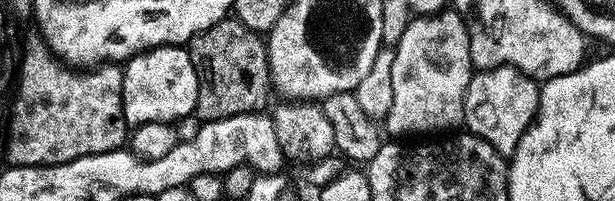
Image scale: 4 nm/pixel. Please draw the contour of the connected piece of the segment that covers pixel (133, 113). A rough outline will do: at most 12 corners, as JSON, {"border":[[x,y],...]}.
{"border":[[187,47],[152,48],[123,65],[129,126],[196,110]]}

